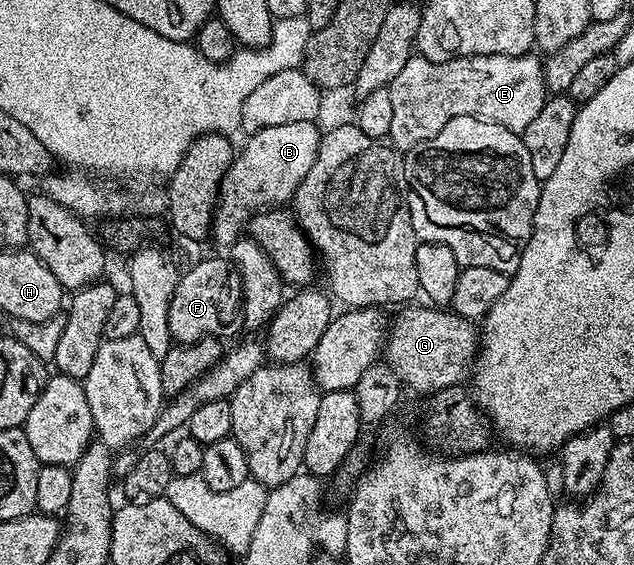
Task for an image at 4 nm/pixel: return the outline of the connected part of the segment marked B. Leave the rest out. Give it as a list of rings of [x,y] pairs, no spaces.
[[[289,122],[276,124],[272,128],[258,130],[249,135],[246,143],[235,153],[234,163],[228,168],[221,188],[218,189],[218,205],[214,208],[213,241],[218,241],[222,248],[229,248],[235,240],[249,227],[253,215],[271,208],[281,207],[293,199],[296,188],[300,188],[300,180],[308,176],[308,168],[316,160],[316,152],[322,143],[322,134],[314,122]]]

